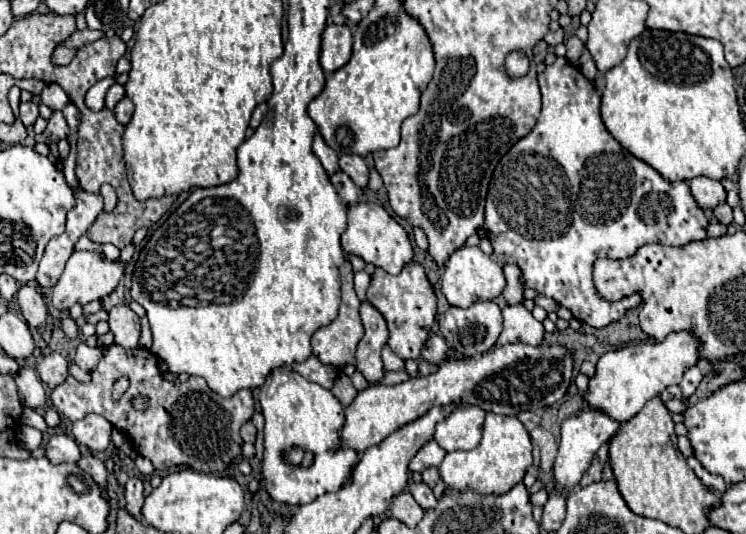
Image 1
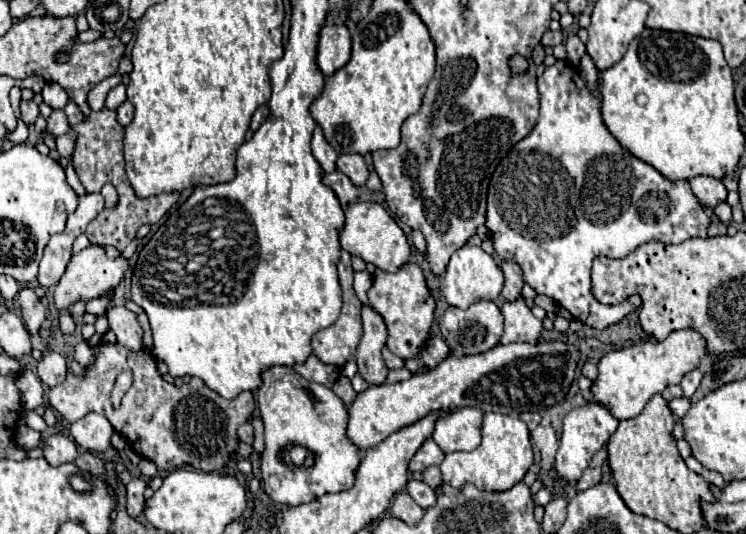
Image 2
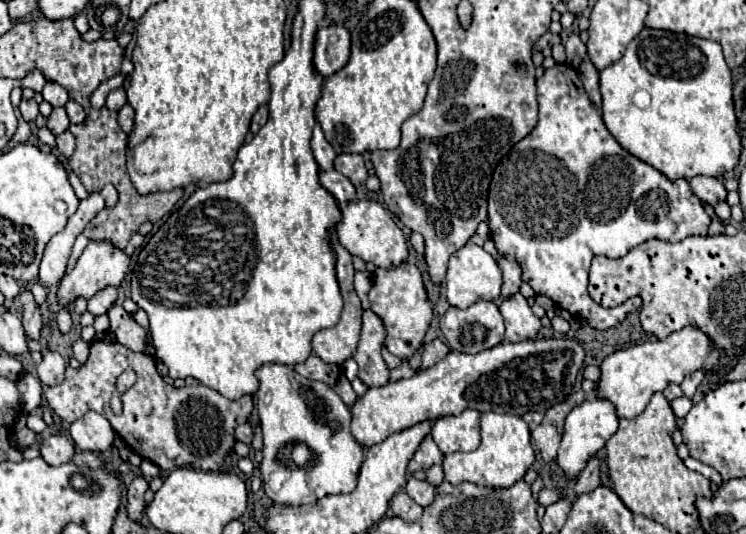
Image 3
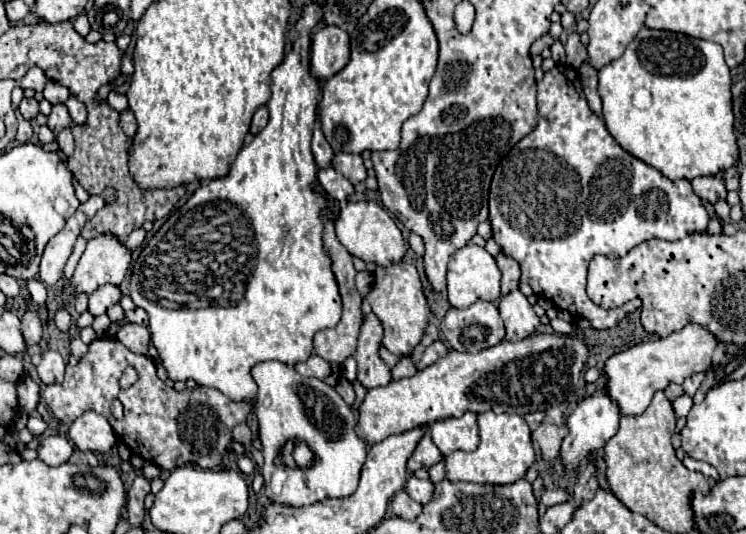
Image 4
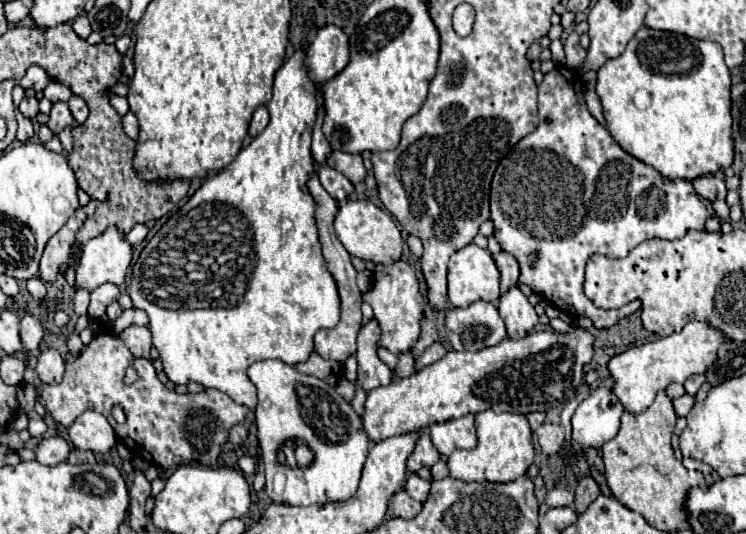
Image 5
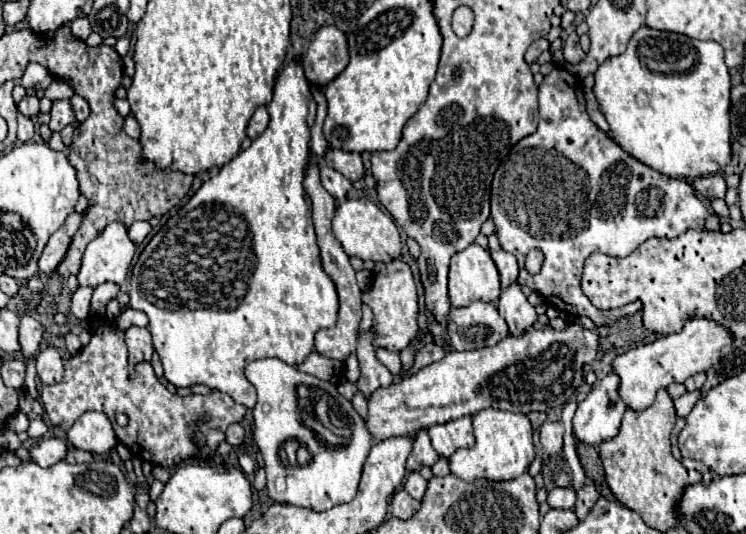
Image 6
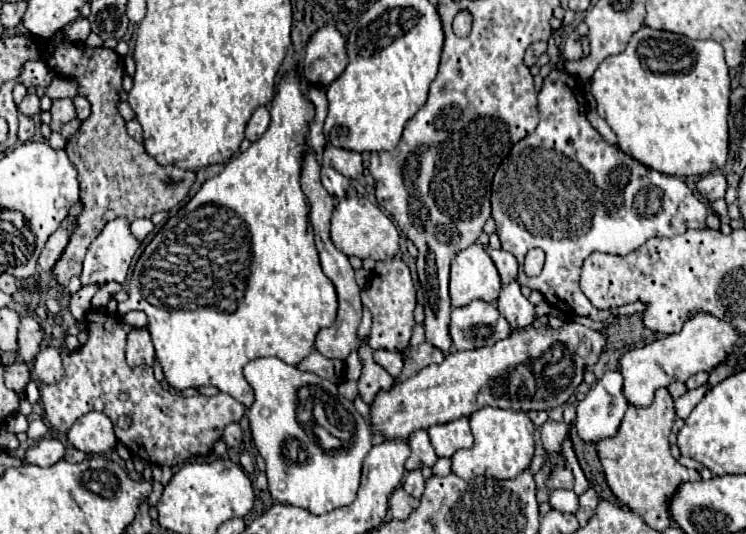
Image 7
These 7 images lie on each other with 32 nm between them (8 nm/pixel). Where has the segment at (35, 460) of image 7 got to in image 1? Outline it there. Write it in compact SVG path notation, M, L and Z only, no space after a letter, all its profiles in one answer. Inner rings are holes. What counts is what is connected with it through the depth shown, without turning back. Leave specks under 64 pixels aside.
M56 434L50 438L46 446L46 456L50 458L52 464L62 464L62 462L78 462L80 460L80 448L78 444L68 438L66 434Z

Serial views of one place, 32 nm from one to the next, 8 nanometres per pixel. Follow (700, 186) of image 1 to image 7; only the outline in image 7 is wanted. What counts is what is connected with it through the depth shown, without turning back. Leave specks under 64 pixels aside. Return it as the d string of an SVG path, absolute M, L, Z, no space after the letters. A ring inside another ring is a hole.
M710 172L706 176L702 176L698 182L696 182L696 190L710 202L718 200L718 198L724 198L724 192L726 192L728 184L726 184L726 178L720 174L720 172Z

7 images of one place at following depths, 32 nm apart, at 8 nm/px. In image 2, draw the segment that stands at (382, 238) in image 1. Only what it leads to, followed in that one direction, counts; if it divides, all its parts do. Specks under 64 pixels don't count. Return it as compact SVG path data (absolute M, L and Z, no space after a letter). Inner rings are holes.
M354 202L346 206L346 224L344 230L340 232L340 246L352 256L360 256L364 262L372 262L374 266L386 272L398 272L398 268L406 264L412 254L408 238L402 232L402 228L376 202Z

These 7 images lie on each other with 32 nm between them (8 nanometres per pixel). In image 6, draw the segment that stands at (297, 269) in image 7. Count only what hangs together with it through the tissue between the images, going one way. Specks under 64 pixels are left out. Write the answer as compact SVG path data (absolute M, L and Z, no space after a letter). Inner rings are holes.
M300 56L292 58L288 66L284 66L278 72L276 84L274 84L274 98L268 104L270 112L270 124L268 128L246 148L242 150L232 162L228 162L216 176L208 178L198 192L174 214L168 218L168 222L154 234L154 238L148 242L148 246L142 250L138 262L134 264L130 286L128 286L128 296L130 296L130 308L146 312L150 318L148 330L152 332L152 342L154 350L158 352L162 366L164 366L164 376L168 382L172 382L176 388L180 386L192 386L192 384L204 384L208 388L220 390L228 396L232 396L238 404L244 404L246 408L256 406L256 390L250 386L248 378L244 376L244 368L260 358L280 358L286 364L300 364L308 358L308 354L314 350L314 334L320 328L332 328L338 320L338 294L332 278L324 272L322 260L320 260L320 248L316 242L316 232L312 224L312 204L308 194L304 192L304 174L310 164L310 128L306 120L316 118L316 102L312 98L312 86L304 76L304 68L300 62Z

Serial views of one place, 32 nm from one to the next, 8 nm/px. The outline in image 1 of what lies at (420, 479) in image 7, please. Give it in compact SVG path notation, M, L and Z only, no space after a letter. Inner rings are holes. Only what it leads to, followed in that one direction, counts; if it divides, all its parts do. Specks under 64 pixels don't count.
M410 482L410 484L408 484L408 490L412 492L414 500L416 500L424 510L430 510L430 508L436 508L436 506L438 506L436 496L432 494L432 490L430 490L424 482L420 482L420 484Z

